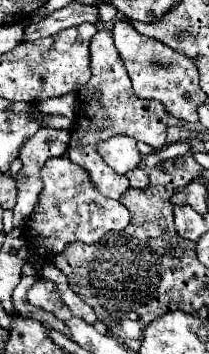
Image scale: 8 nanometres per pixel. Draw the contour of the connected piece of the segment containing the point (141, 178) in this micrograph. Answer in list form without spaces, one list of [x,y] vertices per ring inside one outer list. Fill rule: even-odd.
[[[137,167],[133,171],[127,173],[129,181],[131,181],[131,187],[137,187],[137,189],[145,189],[149,185],[149,173],[143,169],[143,167]]]

